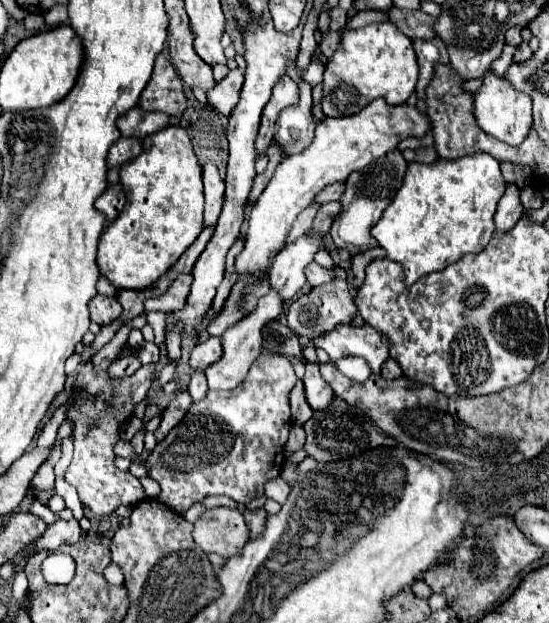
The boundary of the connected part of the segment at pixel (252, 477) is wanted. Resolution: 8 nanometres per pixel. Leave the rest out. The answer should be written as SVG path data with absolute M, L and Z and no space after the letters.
M260 354L238 388L230 392L210 390L206 400L192 404L180 424L176 424L146 458L148 476L160 484L156 500L176 514L184 514L192 504L202 502L212 494L224 494L240 504L250 504L264 490L264 484L276 478L284 466L284 444L292 428L288 394L296 380L298 378L288 358L280 354Z

